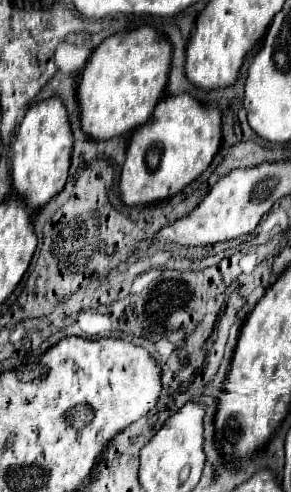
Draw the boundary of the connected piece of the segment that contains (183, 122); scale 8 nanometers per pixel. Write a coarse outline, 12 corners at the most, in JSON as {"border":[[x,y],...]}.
{"border":[[162,98],[130,138],[126,206],[182,192],[222,140],[214,106]]}

